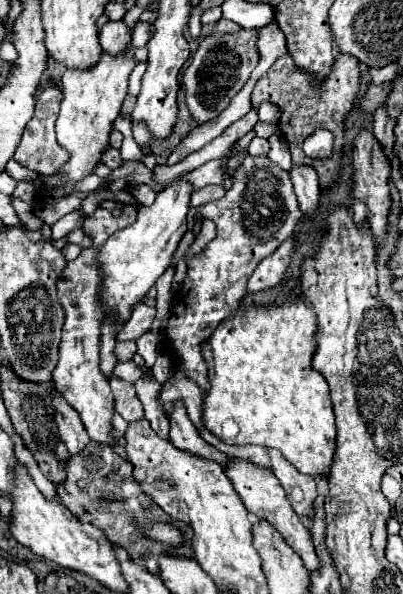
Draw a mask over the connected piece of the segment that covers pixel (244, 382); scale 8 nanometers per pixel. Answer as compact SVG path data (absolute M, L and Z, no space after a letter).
M295 300L293 304L273 304L269 308L249 308L245 312L245 318L241 314L227 318L225 322L221 322L221 326L217 326L217 330L213 332L213 336L203 344L203 358L209 366L209 380L211 380L211 388L203 398L203 424L227 444L257 444L257 446L265 446L265 448L277 448L301 474L307 476L323 476L327 478L329 468L331 468L331 460L335 454L335 436L337 436L337 428L335 428L335 414L333 414L333 406L331 406L331 398L329 398L329 386L325 382L325 378L317 372L313 372L311 368L311 360L313 360L313 352L317 350L317 316L315 312L305 306L301 300Z

